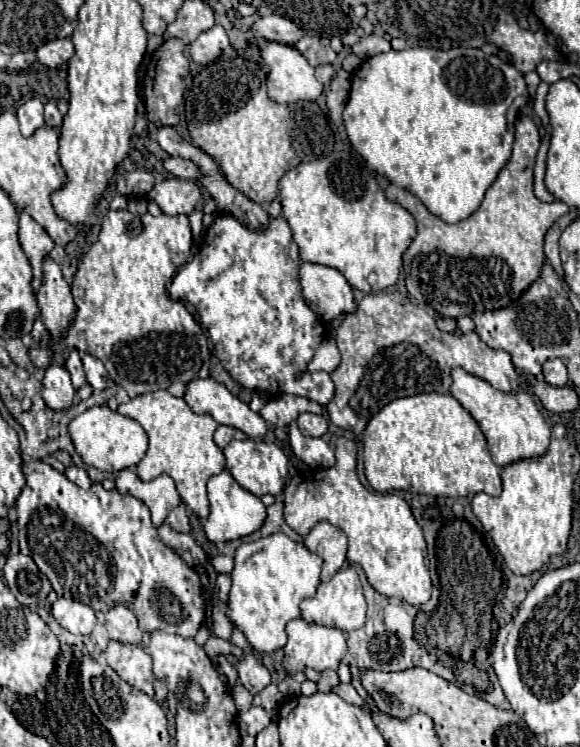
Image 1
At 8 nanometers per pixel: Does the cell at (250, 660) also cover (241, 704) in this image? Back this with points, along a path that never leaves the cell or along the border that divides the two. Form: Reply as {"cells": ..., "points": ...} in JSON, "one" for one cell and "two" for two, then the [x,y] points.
{"cells":"two","points":[[238,681],[242,683],[242,686],[244,686],[244,688],[246,688],[246,690],[248,690],[248,692],[250,692],[250,694],[253,697]]}

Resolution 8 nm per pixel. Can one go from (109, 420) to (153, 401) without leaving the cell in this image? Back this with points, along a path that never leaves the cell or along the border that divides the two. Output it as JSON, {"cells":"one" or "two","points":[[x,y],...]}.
{"cells":"two","points":[[117,411],[139,422],[148,435],[148,451],[135,469]]}

